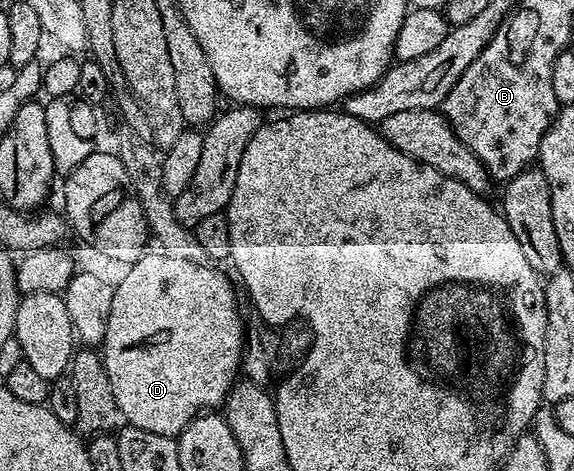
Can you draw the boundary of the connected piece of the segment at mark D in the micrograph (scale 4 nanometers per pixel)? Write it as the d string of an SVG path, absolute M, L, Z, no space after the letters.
M167 252L155 253L145 253L123 271L120 283L115 283L102 357L121 419L134 428L176 438L200 414L225 405L242 370L246 329L240 319L233 279L220 271L223 269L204 262L174 260Z

